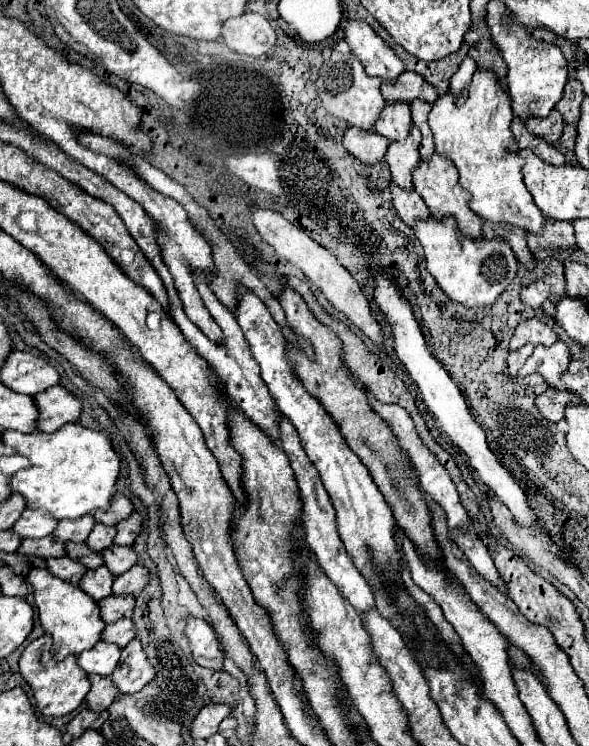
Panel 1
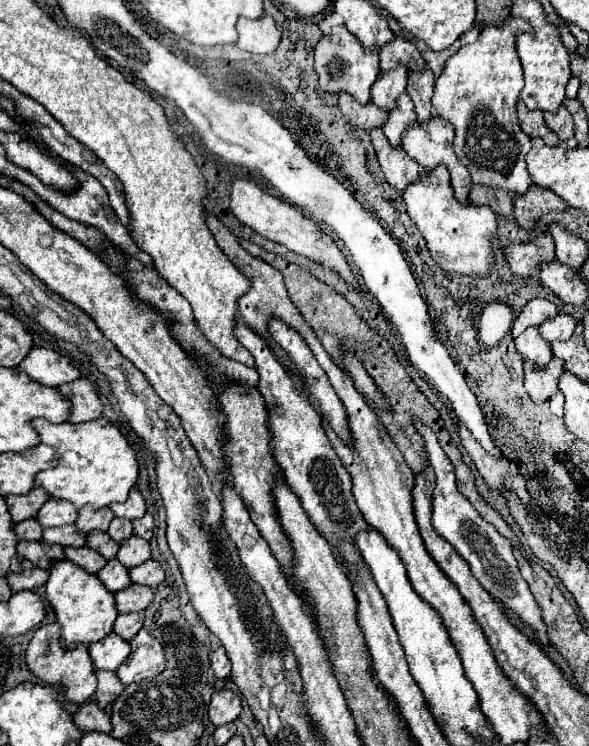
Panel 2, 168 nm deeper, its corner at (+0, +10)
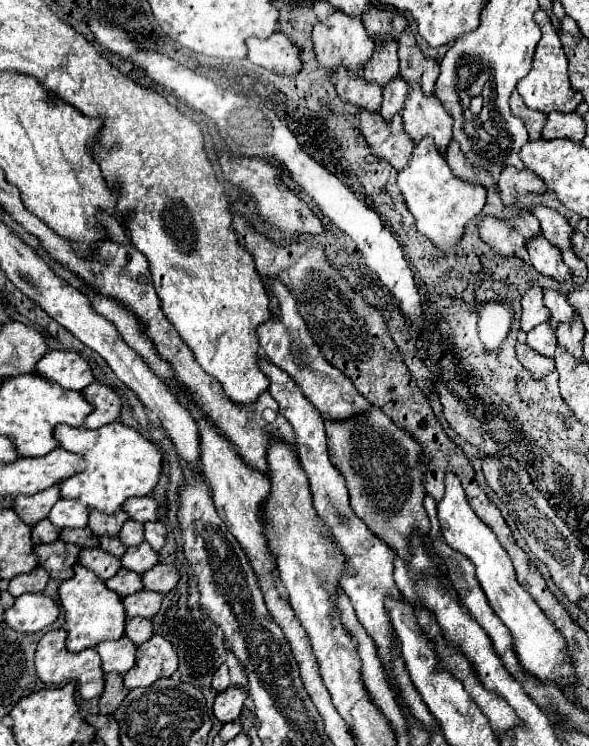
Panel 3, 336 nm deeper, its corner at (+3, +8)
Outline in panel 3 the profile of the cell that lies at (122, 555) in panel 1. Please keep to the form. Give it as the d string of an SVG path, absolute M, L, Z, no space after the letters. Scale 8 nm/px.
M142 542L138 546L130 546L126 554L122 556L122 566L132 572L146 572L148 568L158 564L158 554L148 546L148 542Z

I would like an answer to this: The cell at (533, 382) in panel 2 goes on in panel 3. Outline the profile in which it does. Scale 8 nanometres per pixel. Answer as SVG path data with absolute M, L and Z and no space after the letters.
M518 342L518 344L516 344L516 354L518 354L520 364L522 364L522 366L532 374L532 378L536 378L536 380L546 378L546 376L554 370L554 360L552 360L552 358L540 356L538 352L530 350L524 342Z

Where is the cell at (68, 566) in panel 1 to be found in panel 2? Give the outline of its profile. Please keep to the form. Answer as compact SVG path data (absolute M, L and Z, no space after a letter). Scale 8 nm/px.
M69 546L65 548L65 558L71 560L73 564L81 564L81 568L87 568L87 572L91 574L97 574L107 564L107 560L89 546L83 546L83 548Z

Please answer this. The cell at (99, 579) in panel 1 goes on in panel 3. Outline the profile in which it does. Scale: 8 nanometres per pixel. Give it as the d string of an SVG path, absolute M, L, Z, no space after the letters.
M120 568L112 578L106 580L106 586L124 598L126 594L142 590L142 578L140 578L140 574L132 572L132 570Z

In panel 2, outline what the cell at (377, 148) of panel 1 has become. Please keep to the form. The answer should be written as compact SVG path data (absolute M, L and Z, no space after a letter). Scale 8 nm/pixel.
M341 92L339 94L339 108L345 120L353 124L355 128L371 130L377 126L383 126L387 120L387 112L383 108L377 108L373 102L369 104L359 104L351 94Z

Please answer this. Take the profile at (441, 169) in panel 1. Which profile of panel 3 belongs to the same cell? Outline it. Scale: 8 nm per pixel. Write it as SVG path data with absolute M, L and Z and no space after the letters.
M414 84L408 90L408 100L402 110L404 118L404 132L414 142L420 142L422 138L432 138L436 148L446 154L448 142L452 140L452 116L444 110L444 106L438 102L438 98L424 96L420 86Z

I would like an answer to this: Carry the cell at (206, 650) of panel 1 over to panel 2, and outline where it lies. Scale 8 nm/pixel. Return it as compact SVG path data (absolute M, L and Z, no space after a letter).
M223 648L213 650L213 654L211 654L211 668L215 672L215 678L219 678L219 680L227 680L229 678L231 662L229 662L229 658L227 658Z

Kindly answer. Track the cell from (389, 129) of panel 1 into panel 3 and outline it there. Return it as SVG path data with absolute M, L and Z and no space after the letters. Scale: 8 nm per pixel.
M384 42L384 46L376 46L372 60L364 66L362 76L366 82L376 82L382 88L392 82L398 76L398 54L396 54L398 44L396 42Z

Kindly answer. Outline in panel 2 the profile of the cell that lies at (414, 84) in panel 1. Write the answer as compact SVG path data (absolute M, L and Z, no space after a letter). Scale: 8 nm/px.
M395 34L391 42L387 42L385 46L381 46L379 56L381 56L381 62L379 62L381 64L381 70L391 70L397 64L407 66L409 70L415 70L415 68L423 68L425 66L425 60L421 58L417 46L411 44L401 34Z

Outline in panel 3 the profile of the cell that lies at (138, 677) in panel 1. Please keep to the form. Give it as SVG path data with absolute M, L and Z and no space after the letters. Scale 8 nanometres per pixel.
M152 636L136 650L136 666L124 674L124 686L128 690L138 686L150 686L158 678L168 678L178 668L178 654L174 646L162 636Z

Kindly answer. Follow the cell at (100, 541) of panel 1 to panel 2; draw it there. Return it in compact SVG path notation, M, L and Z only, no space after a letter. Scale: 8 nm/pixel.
M115 518L109 526L109 532L107 532L115 542L123 542L127 538L133 536L133 524L131 520L125 520L125 518Z

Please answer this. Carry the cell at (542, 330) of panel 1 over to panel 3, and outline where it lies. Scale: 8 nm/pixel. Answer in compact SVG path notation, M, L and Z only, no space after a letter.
M532 286L524 298L522 298L522 320L520 320L520 330L528 332L534 326L542 324L548 320L548 310L542 302L542 288L540 286Z

